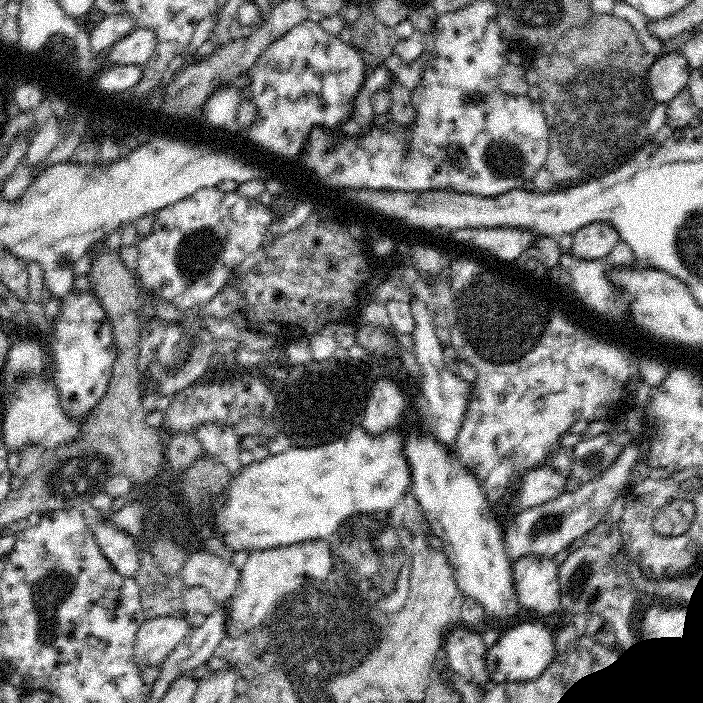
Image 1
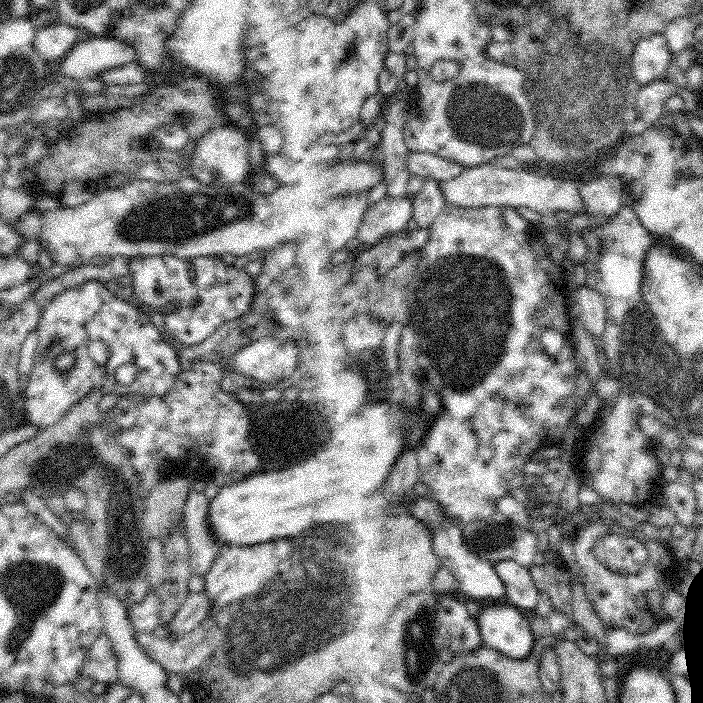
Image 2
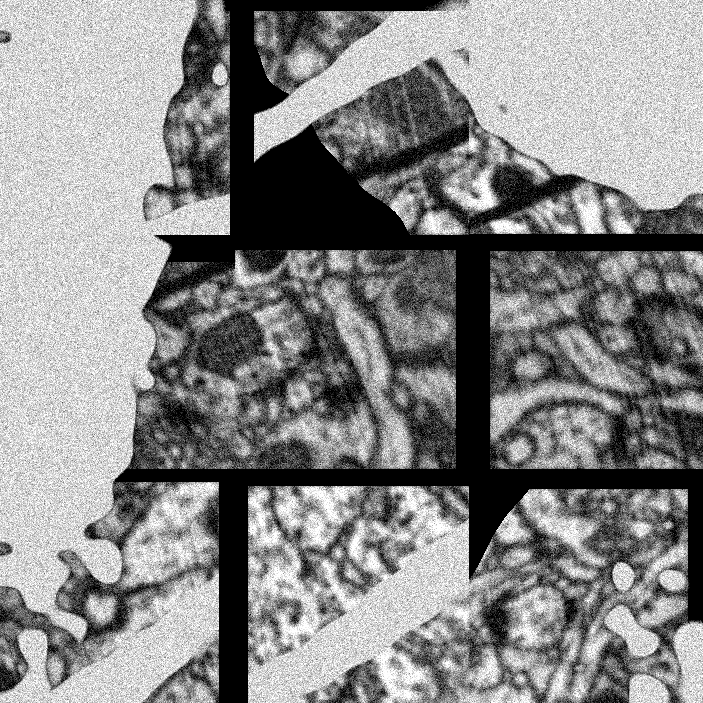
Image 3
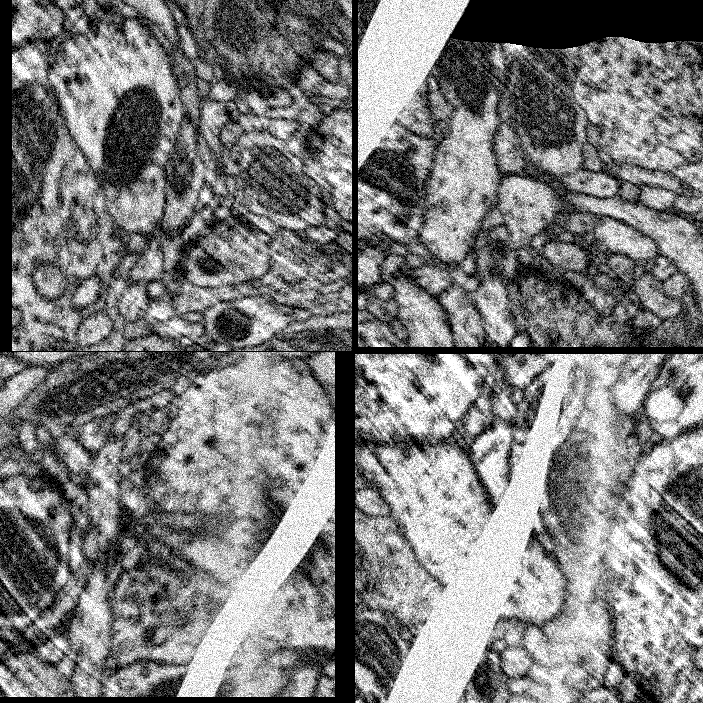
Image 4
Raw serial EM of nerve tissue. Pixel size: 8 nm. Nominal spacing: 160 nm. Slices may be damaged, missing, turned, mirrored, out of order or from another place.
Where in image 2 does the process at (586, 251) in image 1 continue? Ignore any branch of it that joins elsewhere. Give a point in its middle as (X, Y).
(602, 197)

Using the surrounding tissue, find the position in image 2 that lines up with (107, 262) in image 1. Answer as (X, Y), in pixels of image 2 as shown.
(97, 278)

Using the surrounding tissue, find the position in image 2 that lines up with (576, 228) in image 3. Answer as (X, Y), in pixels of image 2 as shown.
(455, 182)

